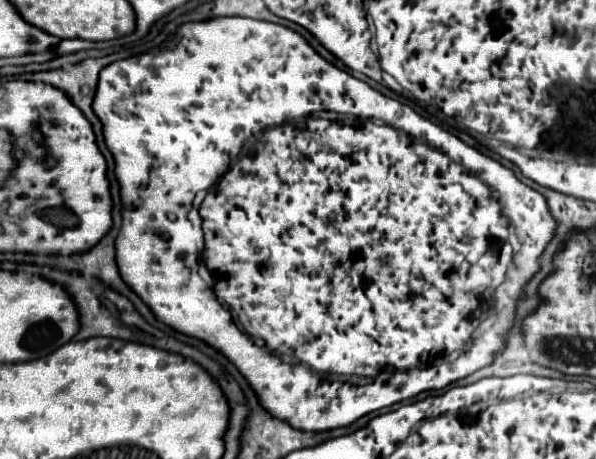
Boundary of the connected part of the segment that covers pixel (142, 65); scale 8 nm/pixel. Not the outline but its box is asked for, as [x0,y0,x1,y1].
[94,18,556,430]

